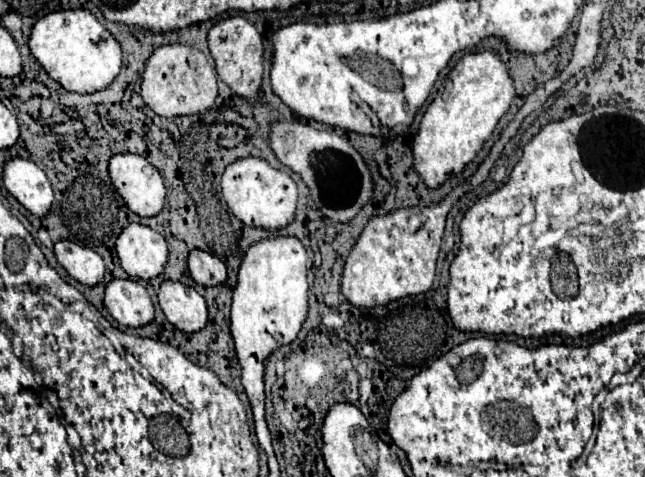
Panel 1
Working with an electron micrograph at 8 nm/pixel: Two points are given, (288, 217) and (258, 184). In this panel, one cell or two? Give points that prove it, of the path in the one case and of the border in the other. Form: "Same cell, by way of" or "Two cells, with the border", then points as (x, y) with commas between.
Same cell, by way of (277, 209)

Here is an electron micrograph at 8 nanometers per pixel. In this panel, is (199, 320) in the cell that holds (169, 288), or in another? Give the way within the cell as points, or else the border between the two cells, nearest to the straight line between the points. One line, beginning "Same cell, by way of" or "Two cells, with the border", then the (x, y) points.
Same cell, by way of (190, 306)

